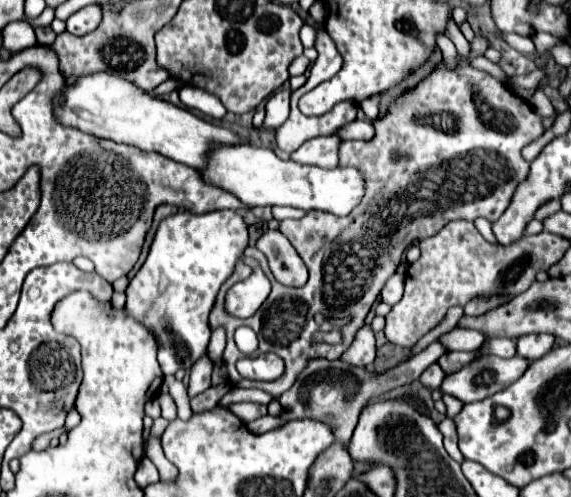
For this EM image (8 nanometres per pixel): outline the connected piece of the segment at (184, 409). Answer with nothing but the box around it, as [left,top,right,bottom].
[171,388,191,420]

